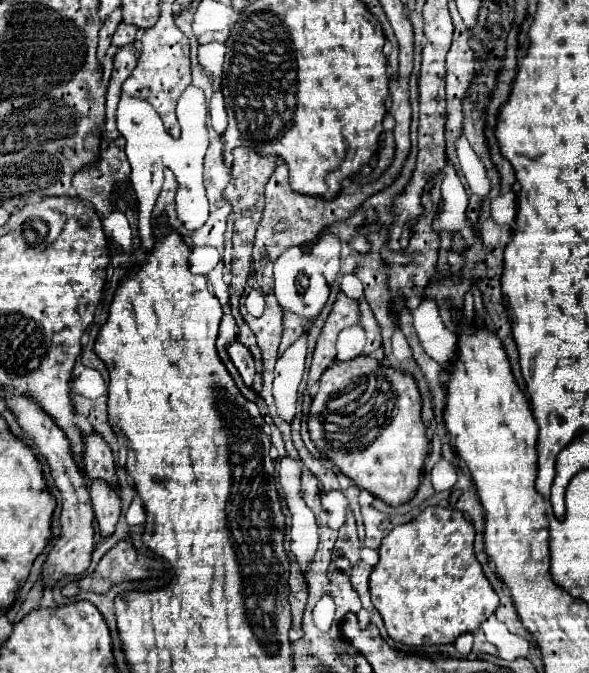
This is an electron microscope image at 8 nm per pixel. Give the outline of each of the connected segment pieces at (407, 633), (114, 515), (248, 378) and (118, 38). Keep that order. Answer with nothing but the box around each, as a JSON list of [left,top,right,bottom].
[[369,506,499,646],[89,480,121,538],[227,342,255,386],[111,22,137,48]]

